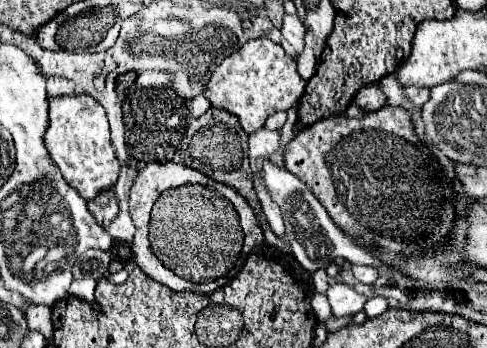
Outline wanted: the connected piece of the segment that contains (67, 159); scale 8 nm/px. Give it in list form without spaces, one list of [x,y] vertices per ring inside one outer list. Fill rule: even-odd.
[[[71,95],[49,99],[49,129],[45,133],[45,147],[51,159],[59,165],[65,181],[75,187],[83,199],[89,201],[115,187],[121,165],[111,145],[105,109],[93,97]]]

